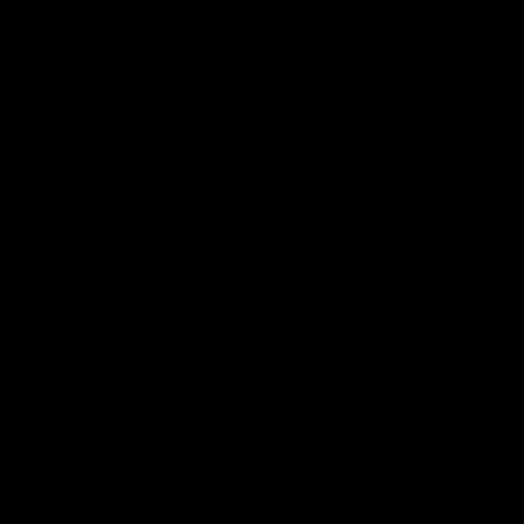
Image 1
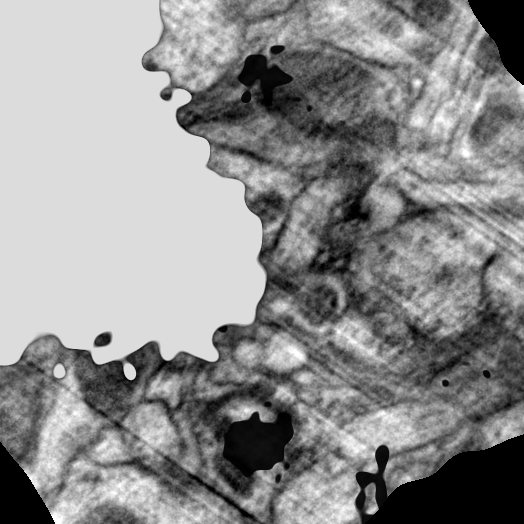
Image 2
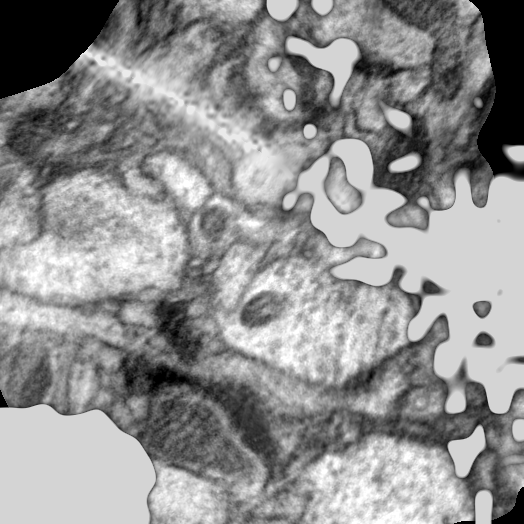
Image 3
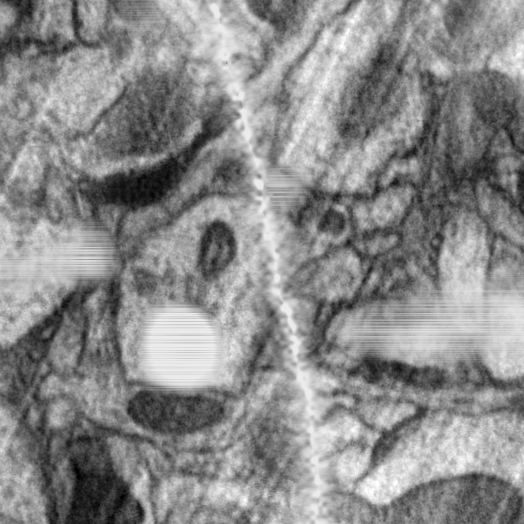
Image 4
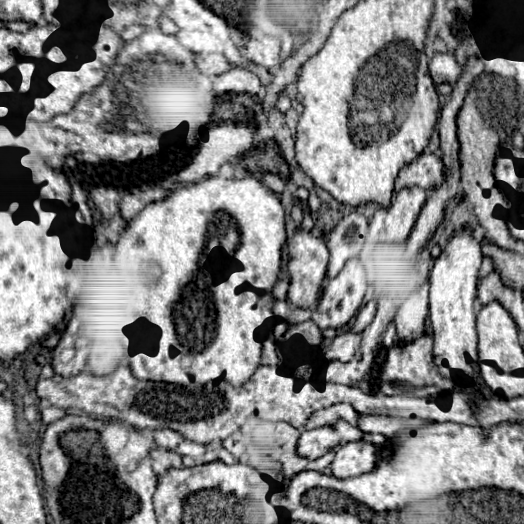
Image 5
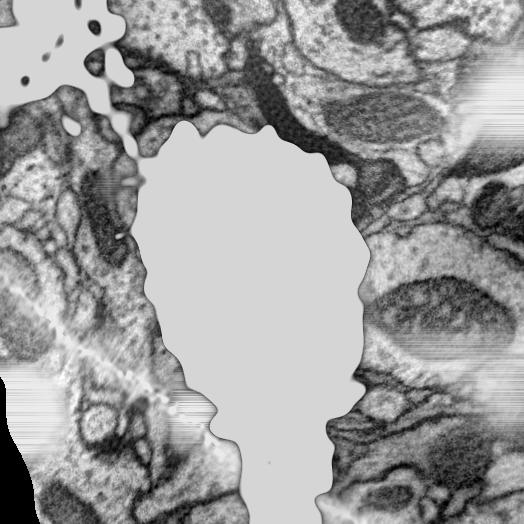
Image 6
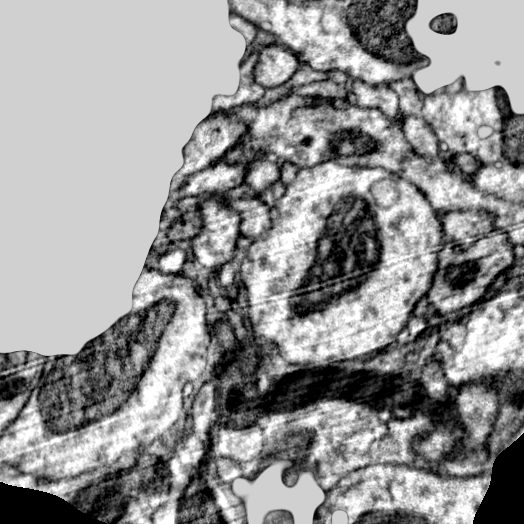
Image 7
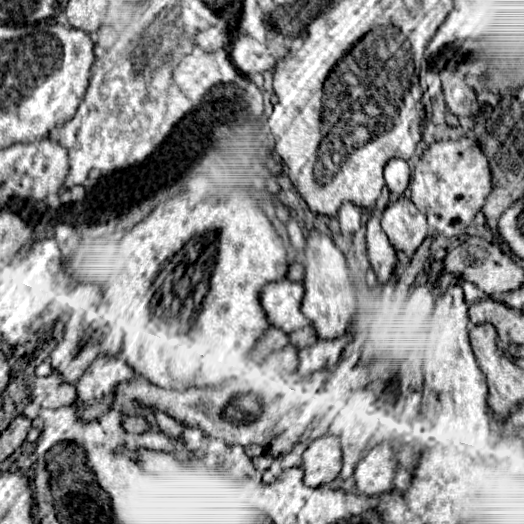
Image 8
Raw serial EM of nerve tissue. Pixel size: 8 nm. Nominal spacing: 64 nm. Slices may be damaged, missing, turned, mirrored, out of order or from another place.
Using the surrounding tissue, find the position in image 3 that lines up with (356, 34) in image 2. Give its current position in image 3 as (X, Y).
(165, 482)

